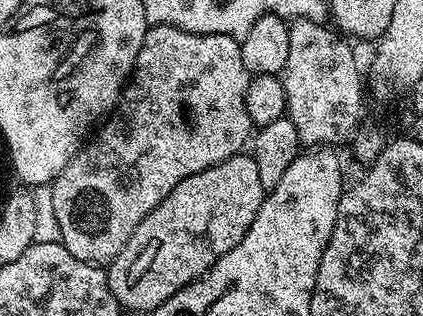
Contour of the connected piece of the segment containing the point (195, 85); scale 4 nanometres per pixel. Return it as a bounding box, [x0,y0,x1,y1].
[49,24,253,265]

